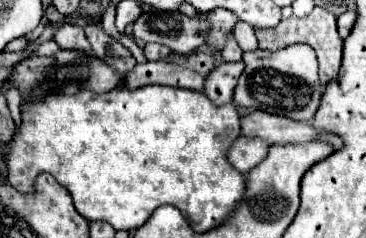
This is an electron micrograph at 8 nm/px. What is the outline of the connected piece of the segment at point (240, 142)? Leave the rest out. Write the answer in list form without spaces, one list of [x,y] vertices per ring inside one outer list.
[[[239,136],[233,146],[229,148],[229,162],[235,164],[235,168],[243,174],[247,174],[251,168],[255,168],[261,160],[265,160],[269,146],[265,140],[259,138],[247,138],[247,136]]]

